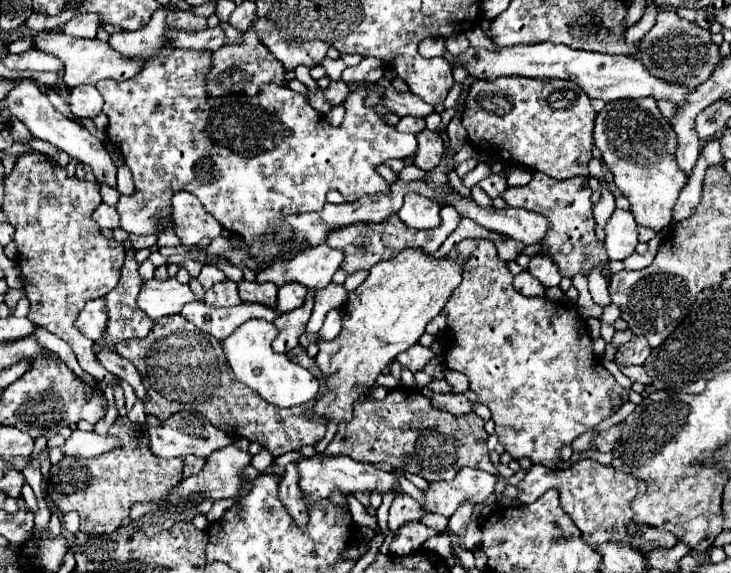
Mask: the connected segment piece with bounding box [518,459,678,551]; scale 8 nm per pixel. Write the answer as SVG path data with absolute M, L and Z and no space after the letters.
M584 459L574 463L570 469L546 469L544 465L532 465L526 477L518 483L518 501L520 503L534 503L544 491L558 489L562 509L572 517L574 525L582 531L582 539L596 547L604 541L618 541L628 543L636 551L646 551L652 547L670 549L678 543L678 539L660 529L650 529L648 525L634 525L630 513L630 501L646 491L646 483L634 481L628 475L614 471L610 465L602 465L592 459Z

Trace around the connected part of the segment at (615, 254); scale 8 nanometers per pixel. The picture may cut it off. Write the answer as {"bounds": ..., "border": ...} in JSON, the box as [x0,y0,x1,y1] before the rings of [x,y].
{"bounds":[604,209,638,261],"border":[[[614,209],[612,217],[608,219],[604,227],[604,233],[606,233],[604,245],[606,245],[610,261],[622,261],[634,253],[638,245],[638,231],[630,211]]]}

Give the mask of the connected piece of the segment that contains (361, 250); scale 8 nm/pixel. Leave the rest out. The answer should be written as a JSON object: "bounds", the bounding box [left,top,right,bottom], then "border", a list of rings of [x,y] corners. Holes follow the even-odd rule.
{"bounds":[326,207,460,273],"border":[[[442,207],[442,227],[430,229],[430,231],[414,231],[414,229],[408,229],[400,221],[398,215],[390,215],[382,223],[352,223],[352,225],[340,227],[340,229],[332,231],[326,237],[326,245],[328,247],[334,247],[334,249],[340,249],[344,253],[344,261],[342,261],[340,267],[346,273],[354,273],[354,271],[360,271],[360,269],[368,271],[372,265],[376,265],[380,261],[394,259],[402,249],[408,249],[408,247],[418,247],[424,253],[434,253],[446,241],[446,237],[456,229],[458,221],[460,221],[460,217],[454,213],[454,209]],[[360,227],[362,229],[368,227],[370,231],[360,231]]]}

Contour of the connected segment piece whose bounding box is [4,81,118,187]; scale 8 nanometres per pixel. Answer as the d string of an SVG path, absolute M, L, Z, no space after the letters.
M20 81L10 93L8 97L4 99L4 105L14 113L14 117L18 117L26 127L28 131L42 139L42 141L48 141L52 145L56 145L58 149L62 149L64 153L68 153L72 159L78 159L80 163L88 165L92 171L94 171L94 177L100 185L108 185L108 187L116 187L116 165L110 157L110 153L106 151L106 147L102 145L102 141L98 141L94 135L90 135L82 125L66 119L64 115L60 115L52 103L48 101L46 95L38 93L38 87L32 83L32 81Z

